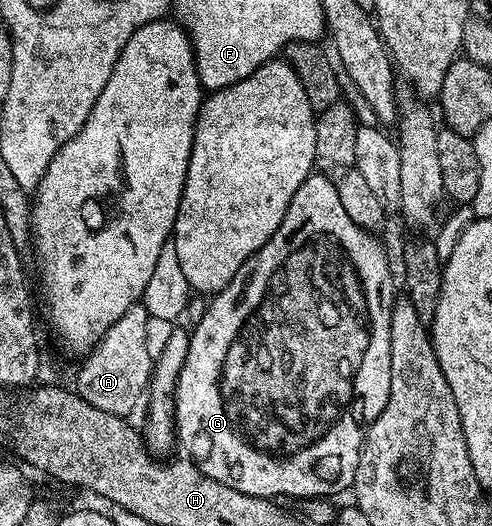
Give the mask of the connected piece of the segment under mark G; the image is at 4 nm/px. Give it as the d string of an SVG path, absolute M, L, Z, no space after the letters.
M311 174L305 179L303 186L295 190L295 198L291 198L283 214L283 222L279 222L279 230L275 230L273 237L254 256L247 258L243 266L239 266L235 278L231 278L222 292L210 299L213 301L206 306L201 321L191 328L187 360L183 362L173 395L177 439L180 447L185 447L184 455L203 470L207 478L215 478L215 482L223 482L223 486L231 486L231 490L243 490L243 494L266 498L333 498L344 488L345 491L352 489L365 430L375 422L375 418L379 418L379 414L383 414L383 406L387 406L387 398L391 394L391 310L395 293L389 256L374 233L351 222L347 210L343 210L339 202L336 183L325 176L328 175Z

